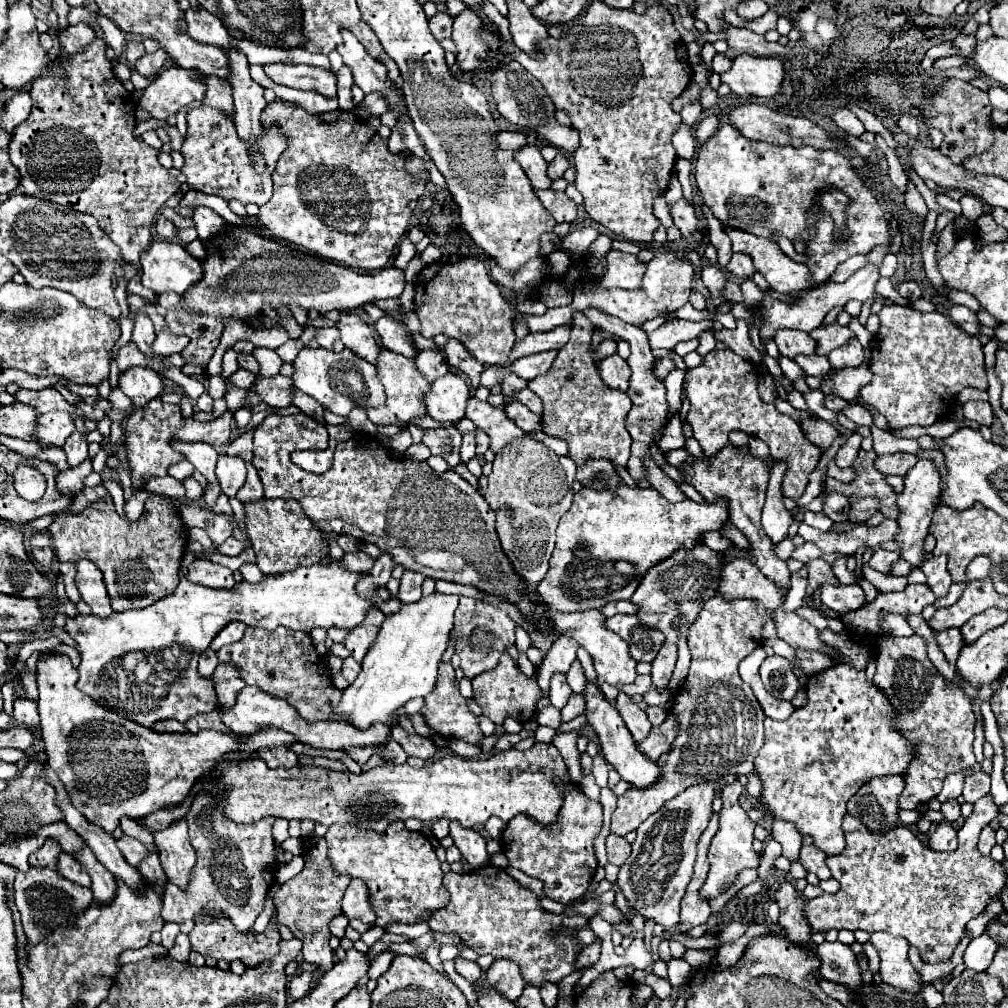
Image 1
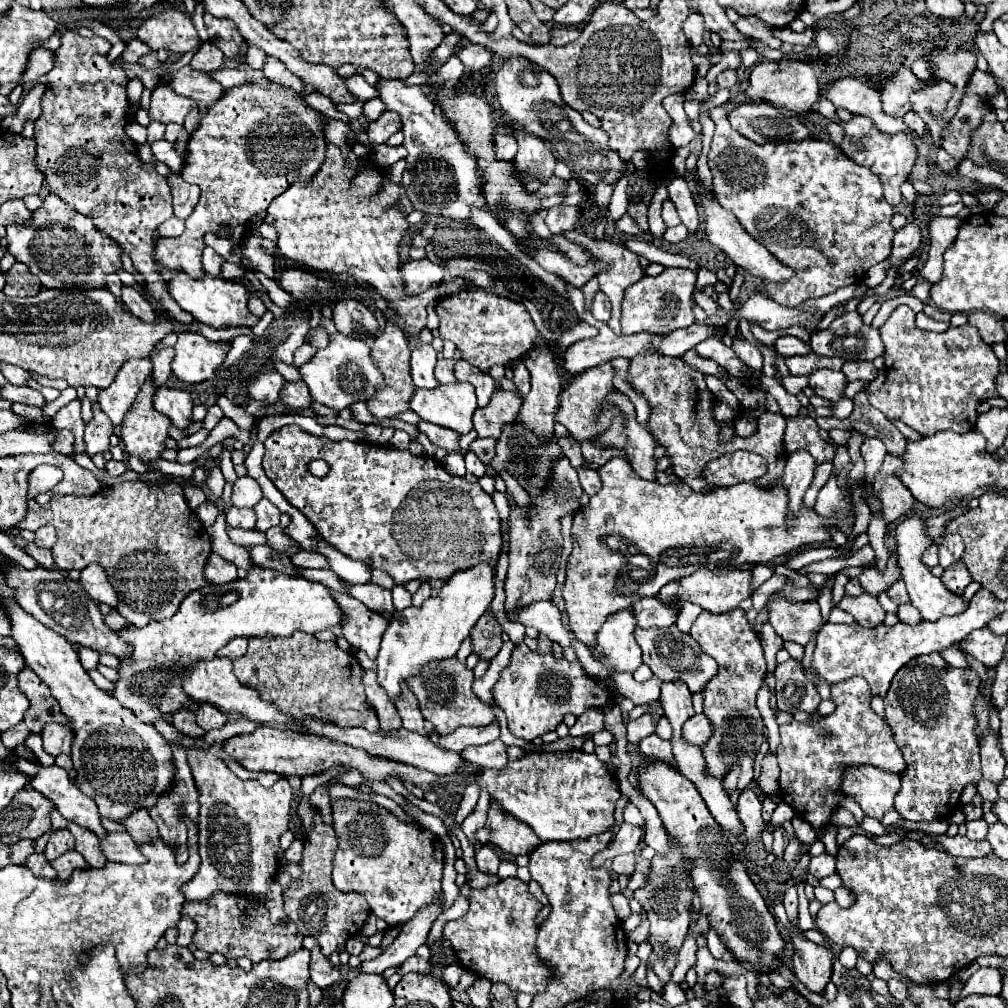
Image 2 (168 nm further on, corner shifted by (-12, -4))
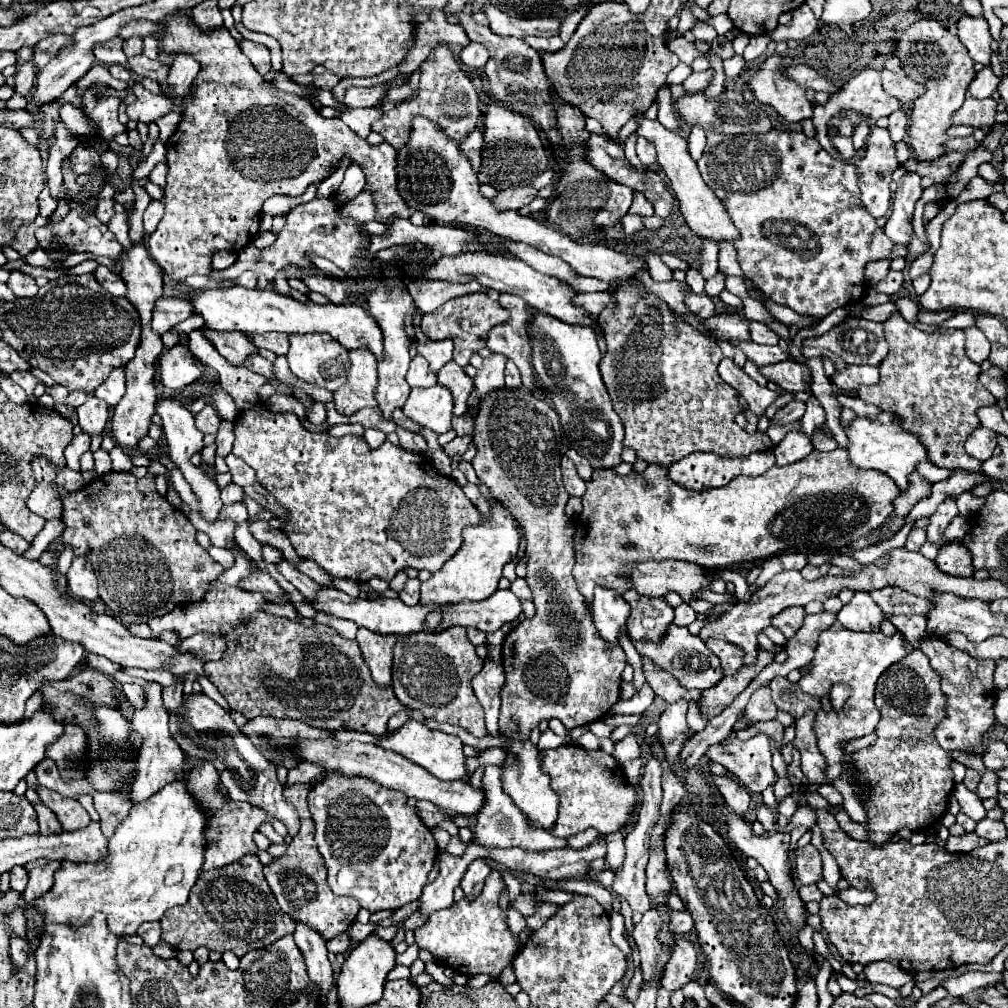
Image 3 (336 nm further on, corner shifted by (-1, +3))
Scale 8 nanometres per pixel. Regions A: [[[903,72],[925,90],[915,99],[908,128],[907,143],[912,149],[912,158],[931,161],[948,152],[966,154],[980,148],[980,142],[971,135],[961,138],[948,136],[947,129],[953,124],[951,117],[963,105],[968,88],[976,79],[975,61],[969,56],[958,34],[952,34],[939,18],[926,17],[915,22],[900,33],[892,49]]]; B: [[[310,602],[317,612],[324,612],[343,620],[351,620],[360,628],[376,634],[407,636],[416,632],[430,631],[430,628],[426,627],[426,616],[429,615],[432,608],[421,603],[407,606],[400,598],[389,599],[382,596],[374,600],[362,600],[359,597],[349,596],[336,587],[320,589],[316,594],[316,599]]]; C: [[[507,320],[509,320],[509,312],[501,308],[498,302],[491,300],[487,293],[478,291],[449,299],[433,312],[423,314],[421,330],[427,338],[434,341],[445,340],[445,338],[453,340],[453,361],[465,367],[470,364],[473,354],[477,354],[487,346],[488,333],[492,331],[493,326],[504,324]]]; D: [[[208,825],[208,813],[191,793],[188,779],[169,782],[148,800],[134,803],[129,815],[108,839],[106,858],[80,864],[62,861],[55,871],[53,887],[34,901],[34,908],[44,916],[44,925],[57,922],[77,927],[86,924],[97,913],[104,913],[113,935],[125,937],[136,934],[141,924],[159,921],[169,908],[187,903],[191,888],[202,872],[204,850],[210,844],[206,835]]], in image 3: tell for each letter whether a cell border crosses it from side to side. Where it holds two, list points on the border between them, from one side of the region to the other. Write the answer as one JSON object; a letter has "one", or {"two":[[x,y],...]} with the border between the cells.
{"A":"one","B":"one","C":"one","D":"one"}

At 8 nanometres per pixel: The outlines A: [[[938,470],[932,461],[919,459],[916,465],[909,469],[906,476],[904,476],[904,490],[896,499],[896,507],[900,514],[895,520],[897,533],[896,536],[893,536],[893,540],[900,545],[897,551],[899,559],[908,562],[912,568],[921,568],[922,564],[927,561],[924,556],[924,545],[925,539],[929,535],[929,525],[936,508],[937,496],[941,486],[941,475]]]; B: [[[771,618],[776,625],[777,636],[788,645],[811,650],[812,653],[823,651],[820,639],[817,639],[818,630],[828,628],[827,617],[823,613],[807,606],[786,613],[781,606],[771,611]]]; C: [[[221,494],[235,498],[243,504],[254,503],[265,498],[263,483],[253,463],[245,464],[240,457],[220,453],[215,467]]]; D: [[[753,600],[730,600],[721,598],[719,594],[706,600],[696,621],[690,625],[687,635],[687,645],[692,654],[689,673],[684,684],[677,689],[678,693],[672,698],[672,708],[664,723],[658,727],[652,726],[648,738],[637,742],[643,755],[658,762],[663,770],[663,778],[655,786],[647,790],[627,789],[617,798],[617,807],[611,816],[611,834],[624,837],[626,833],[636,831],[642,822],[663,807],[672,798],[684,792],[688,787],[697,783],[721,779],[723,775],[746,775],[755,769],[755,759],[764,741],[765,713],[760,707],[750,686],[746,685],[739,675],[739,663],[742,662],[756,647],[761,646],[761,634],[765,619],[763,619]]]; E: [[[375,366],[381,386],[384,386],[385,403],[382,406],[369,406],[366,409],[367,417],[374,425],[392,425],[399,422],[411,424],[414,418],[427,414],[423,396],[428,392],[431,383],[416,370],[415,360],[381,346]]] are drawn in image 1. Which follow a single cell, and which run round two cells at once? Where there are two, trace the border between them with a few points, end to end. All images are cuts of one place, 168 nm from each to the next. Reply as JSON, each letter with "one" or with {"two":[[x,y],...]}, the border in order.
{"A":"one","B":{"two":[[794,612],[805,618],[817,630]]},"C":{"two":[[246,464],[246,477],[235,497]]},"D":{"two":[[670,711],[675,714],[678,720],[678,734],[672,741],[671,747],[658,761]]},"E":"one"}

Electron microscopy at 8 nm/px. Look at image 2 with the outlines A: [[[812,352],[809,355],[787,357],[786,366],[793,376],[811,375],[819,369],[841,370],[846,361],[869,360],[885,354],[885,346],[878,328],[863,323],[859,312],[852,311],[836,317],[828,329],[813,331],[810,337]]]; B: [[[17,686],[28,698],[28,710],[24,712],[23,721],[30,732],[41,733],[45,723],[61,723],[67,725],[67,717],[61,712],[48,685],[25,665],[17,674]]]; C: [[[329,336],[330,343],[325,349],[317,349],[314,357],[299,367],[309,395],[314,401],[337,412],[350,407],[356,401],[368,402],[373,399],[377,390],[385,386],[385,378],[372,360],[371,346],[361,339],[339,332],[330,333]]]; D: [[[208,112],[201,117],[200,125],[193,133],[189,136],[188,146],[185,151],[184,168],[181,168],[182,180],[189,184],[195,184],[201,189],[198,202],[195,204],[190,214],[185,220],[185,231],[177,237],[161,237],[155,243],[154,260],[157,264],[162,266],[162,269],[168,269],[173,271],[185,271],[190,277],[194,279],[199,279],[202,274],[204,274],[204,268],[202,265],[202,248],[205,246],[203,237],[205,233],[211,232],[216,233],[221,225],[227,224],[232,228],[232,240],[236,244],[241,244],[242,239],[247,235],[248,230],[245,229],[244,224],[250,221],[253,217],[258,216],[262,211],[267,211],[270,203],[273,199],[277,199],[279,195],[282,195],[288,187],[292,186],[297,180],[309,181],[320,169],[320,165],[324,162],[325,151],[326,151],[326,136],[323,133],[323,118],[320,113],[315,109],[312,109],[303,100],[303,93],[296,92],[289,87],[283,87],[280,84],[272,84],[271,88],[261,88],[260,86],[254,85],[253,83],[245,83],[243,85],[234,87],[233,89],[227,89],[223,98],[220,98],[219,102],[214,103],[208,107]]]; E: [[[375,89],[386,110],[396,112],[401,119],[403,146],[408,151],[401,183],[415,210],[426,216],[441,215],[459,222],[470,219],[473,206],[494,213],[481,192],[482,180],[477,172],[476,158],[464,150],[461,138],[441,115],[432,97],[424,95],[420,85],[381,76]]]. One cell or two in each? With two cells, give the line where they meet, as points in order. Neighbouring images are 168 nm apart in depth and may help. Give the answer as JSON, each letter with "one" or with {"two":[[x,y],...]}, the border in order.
{"A":{"two":[[812,352],[820,355],[838,356],[844,361]]},"B":"one","C":"one","D":"one","E":"one"}

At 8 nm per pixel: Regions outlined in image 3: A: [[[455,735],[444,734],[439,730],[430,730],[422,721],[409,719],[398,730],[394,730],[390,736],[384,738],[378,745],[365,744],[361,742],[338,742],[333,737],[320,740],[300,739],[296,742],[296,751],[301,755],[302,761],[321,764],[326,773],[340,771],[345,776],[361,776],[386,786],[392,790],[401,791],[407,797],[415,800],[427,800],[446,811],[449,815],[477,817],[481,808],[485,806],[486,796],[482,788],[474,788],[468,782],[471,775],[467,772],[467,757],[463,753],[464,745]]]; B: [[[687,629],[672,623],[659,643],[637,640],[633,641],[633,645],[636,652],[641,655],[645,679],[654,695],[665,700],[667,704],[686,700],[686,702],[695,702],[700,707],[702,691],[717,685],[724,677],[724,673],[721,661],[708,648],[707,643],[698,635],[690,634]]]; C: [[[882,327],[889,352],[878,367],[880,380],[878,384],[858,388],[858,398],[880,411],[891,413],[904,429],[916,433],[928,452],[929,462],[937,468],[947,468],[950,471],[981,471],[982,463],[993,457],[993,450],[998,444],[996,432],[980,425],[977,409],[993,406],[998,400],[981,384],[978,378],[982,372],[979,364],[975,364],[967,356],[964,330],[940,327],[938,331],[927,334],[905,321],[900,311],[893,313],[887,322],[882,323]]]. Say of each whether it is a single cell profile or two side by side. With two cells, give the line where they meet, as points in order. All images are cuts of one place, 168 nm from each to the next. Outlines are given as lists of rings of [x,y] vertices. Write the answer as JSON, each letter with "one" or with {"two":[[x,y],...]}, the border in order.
{"A":{"two":[[378,745],[384,749],[400,753],[441,780],[461,780]]},"B":{"two":[[641,655],[645,655],[655,665],[667,671],[682,686],[701,691]]},"C":{"two":[[980,425],[964,441],[963,446],[970,455],[981,463]]}}

